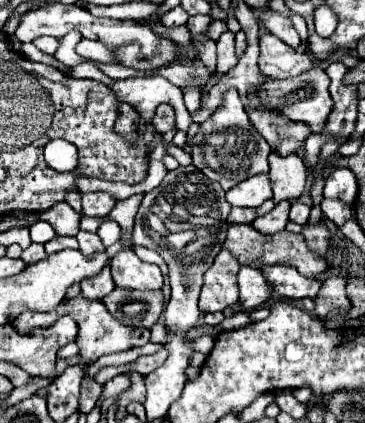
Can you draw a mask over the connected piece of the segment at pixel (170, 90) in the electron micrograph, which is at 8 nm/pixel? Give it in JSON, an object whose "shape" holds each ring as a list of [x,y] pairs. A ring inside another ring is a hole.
{"shape":[[[150,76],[150,78],[128,78],[118,80],[114,86],[110,86],[122,102],[128,102],[134,106],[134,110],[140,114],[142,120],[152,122],[153,115],[158,104],[168,102],[176,110],[176,126],[182,132],[188,132],[188,126],[192,124],[192,118],[184,106],[182,90],[168,82],[162,76]]]}

